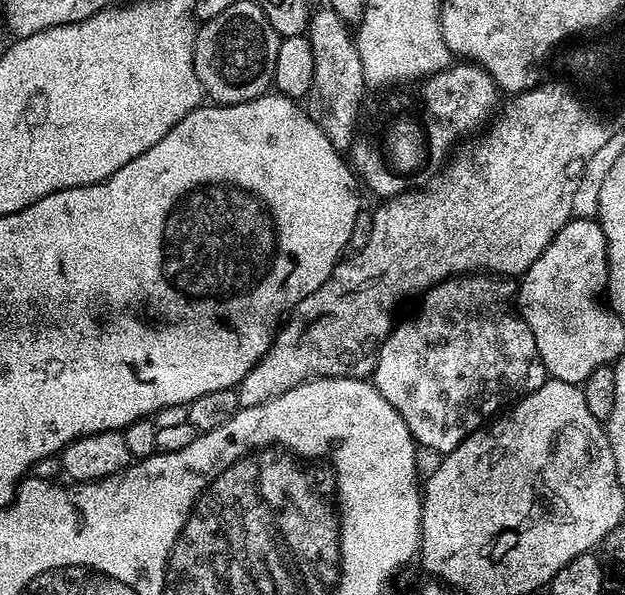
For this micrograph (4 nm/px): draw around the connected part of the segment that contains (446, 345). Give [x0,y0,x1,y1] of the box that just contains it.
[375,279,549,455]

